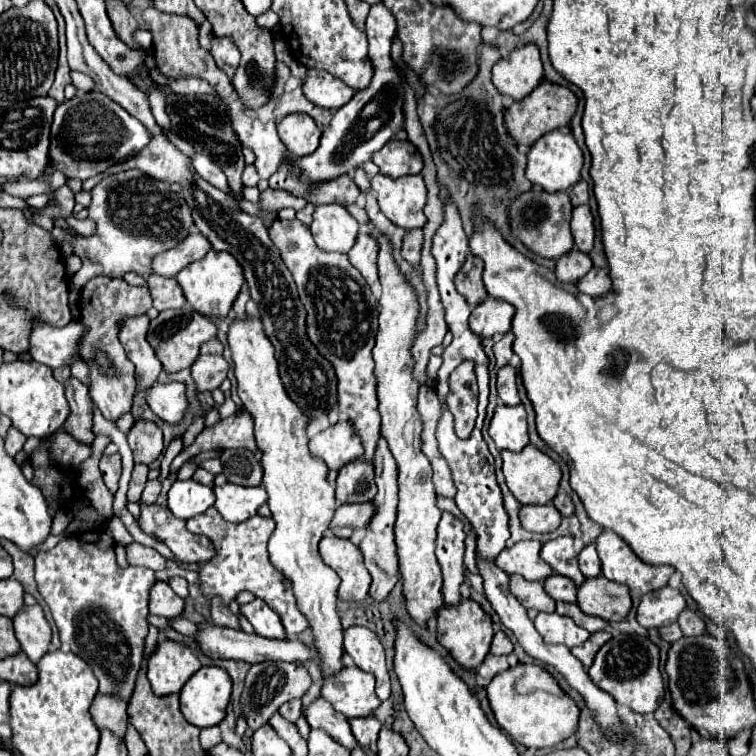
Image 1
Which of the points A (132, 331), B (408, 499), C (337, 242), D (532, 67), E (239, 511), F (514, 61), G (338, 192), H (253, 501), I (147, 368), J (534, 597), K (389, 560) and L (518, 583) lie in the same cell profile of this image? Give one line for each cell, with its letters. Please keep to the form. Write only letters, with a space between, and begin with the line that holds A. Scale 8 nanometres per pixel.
A I
B
C
D F
E H
G
J L
K

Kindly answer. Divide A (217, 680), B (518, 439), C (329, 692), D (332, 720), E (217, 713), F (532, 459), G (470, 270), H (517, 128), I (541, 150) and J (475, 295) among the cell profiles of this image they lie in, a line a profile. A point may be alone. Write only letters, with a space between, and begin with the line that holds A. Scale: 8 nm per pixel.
A E
B
C
D
F
G J
H
I

